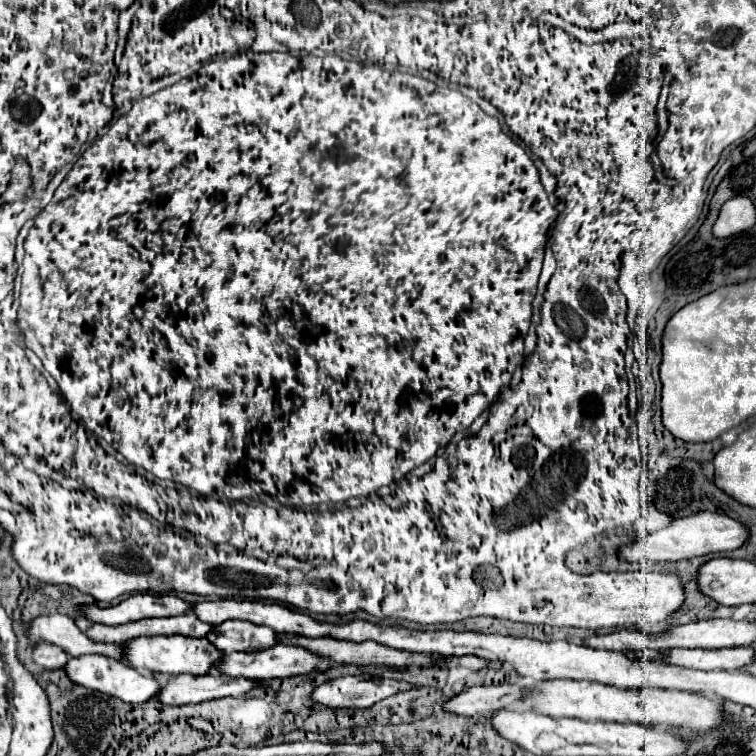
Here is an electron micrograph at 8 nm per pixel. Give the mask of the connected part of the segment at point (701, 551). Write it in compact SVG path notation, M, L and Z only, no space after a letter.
M697 512L687 518L679 518L671 522L667 528L655 532L647 542L635 542L633 546L625 546L619 550L619 556L629 562L675 562L683 558L693 558L693 556L705 556L711 552L721 552L721 550L735 550L747 540L747 528L739 524L737 520L715 514L715 512Z

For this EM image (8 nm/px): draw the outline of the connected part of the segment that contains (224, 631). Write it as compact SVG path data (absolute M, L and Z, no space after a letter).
M225 620L211 628L205 636L219 652L263 650L277 644L275 632L267 626L257 626L245 620Z

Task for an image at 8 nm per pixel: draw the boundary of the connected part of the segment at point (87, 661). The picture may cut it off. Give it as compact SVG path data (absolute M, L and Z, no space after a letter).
M83 654L83 656L71 658L63 670L71 682L85 686L89 690L97 690L97 692L115 696L115 698L129 702L129 704L143 704L143 702L151 700L153 696L157 696L157 690L159 690L157 680L151 678L149 674L141 674L141 672L121 664L119 660L113 660L103 654Z

